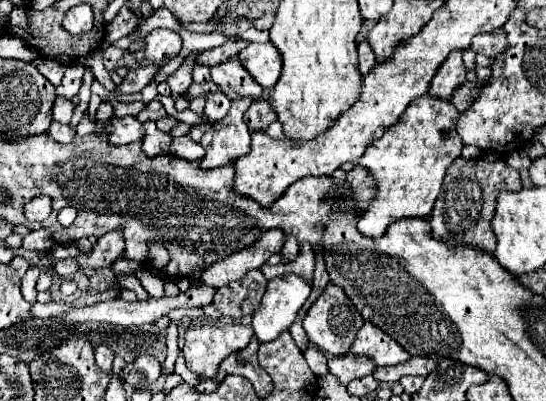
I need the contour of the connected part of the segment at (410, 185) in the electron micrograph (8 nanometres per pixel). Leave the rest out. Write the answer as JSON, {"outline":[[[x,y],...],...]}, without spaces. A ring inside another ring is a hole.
{"outline":[[[424,95],[424,97],[414,99],[408,105],[408,109],[400,115],[400,121],[396,121],[396,125],[392,125],[380,139],[376,139],[368,145],[366,153],[358,159],[358,165],[368,169],[368,175],[378,183],[378,189],[376,189],[376,195],[374,195],[370,207],[364,211],[364,215],[358,221],[358,231],[364,237],[370,237],[370,239],[382,237],[386,233],[388,225],[398,221],[398,219],[428,217],[432,213],[432,207],[434,207],[434,201],[440,193],[446,169],[452,165],[452,161],[456,157],[460,157],[462,141],[460,141],[458,133],[454,131],[458,117],[460,117],[460,113],[452,105],[452,101]]]}

